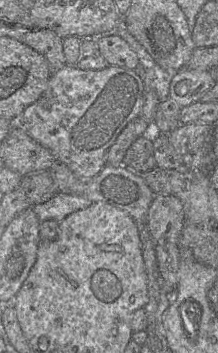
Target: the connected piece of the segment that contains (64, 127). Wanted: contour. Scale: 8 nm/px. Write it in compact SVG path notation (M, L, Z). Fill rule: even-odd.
M65 64L53 71L40 98L29 105L17 124L37 143L47 148L56 161L64 163L79 179L92 179L106 164L106 153L129 122L140 116L144 82L128 68L109 65L99 70L82 70Z

